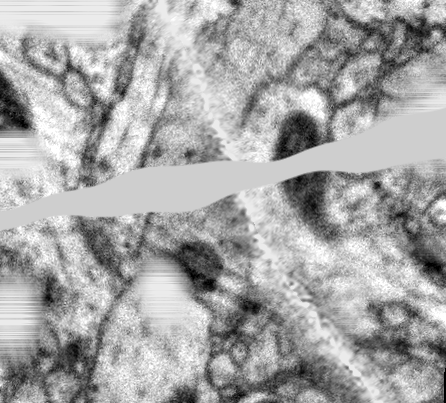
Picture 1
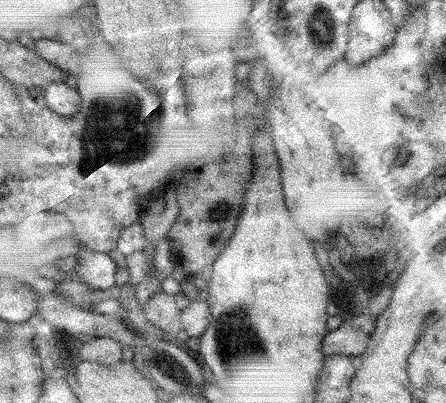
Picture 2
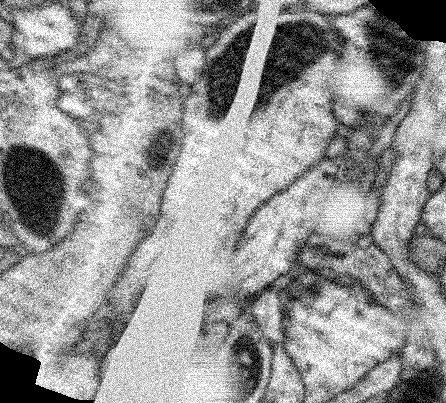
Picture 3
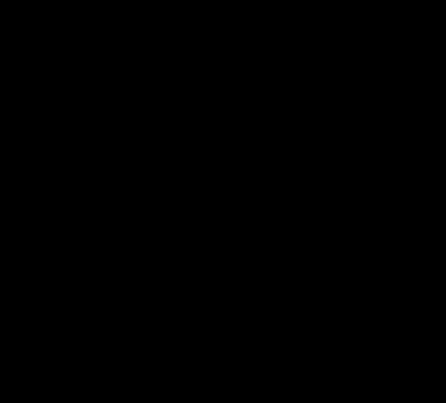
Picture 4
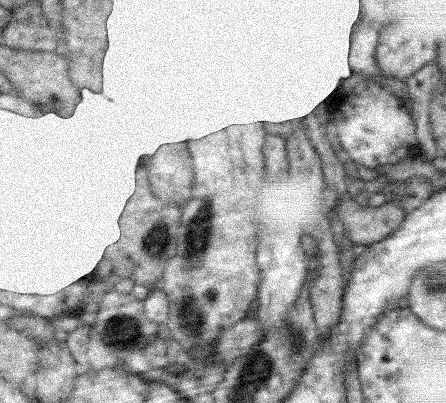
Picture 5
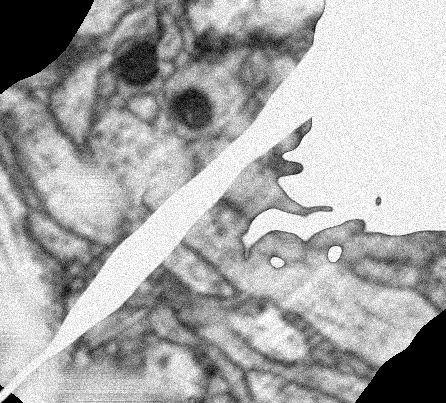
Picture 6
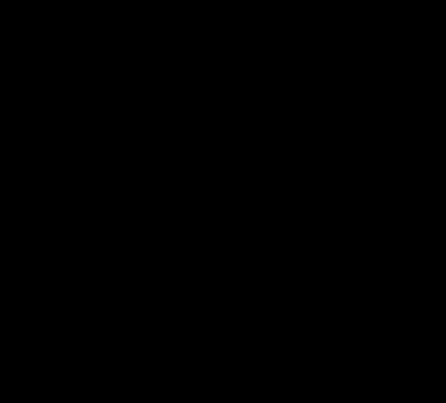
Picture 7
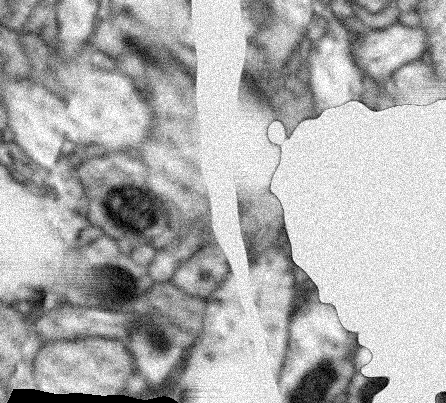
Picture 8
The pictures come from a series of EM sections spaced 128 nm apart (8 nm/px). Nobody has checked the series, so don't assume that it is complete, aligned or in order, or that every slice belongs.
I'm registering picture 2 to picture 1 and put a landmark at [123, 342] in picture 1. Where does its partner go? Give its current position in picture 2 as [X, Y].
[300, 297]

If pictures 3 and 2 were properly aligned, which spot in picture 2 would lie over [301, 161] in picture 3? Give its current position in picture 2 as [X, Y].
[311, 275]

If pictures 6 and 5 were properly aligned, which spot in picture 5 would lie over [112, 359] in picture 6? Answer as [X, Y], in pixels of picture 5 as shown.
[374, 194]

